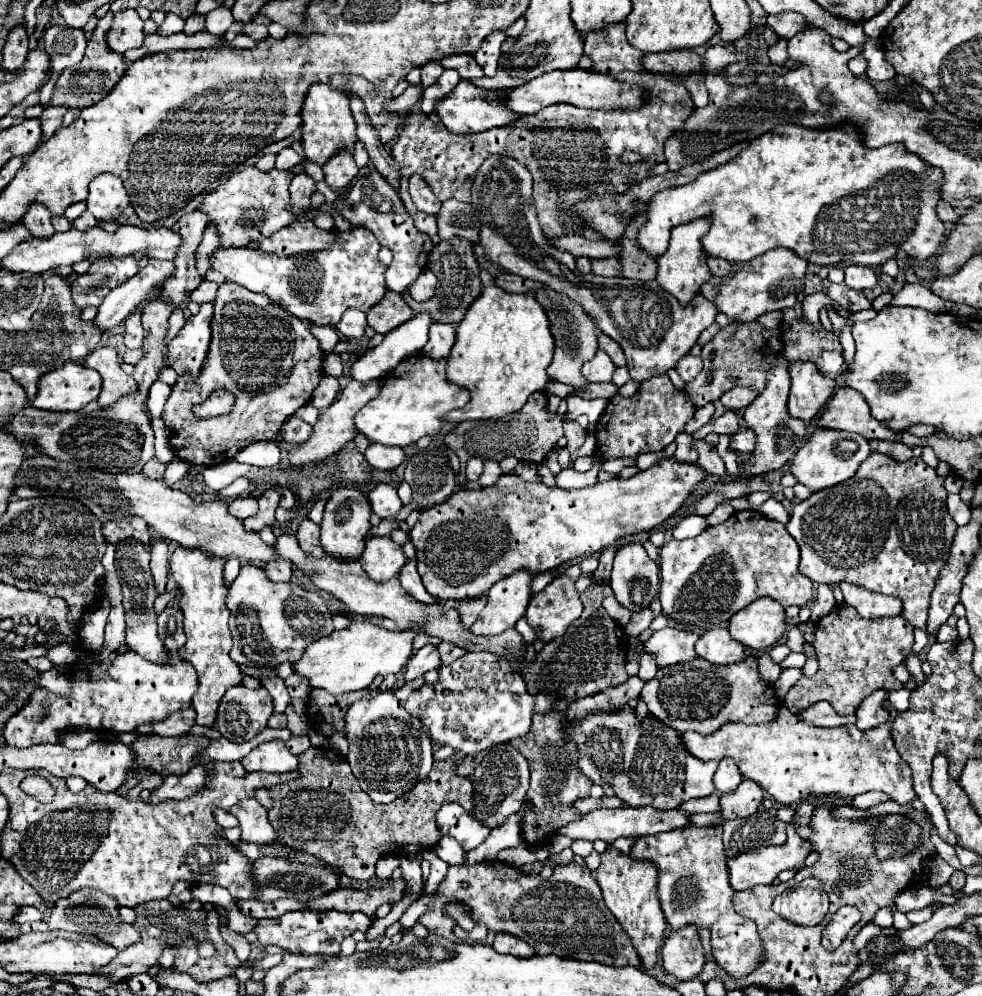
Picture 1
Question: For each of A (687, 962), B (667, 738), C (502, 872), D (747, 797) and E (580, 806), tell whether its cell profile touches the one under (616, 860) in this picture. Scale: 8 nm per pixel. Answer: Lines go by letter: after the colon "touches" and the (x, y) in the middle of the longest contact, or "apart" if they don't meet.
A: touches (661, 946)
B: apart
C: touches (618, 923)
D: apart
E: apart

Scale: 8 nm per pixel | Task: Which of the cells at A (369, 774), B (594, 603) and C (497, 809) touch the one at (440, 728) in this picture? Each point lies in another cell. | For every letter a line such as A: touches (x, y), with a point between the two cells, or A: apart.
A: touches (426, 730)
B: touches (524, 682)
C: touches (497, 744)

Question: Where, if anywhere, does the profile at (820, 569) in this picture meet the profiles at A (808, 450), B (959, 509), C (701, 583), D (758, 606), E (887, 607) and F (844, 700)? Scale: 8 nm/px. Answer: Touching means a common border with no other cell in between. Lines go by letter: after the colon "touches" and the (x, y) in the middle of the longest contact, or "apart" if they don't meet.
A: touches (846, 479)
B: touches (949, 512)
C: touches (800, 556)
D: apart
E: touches (876, 592)
F: touches (907, 621)

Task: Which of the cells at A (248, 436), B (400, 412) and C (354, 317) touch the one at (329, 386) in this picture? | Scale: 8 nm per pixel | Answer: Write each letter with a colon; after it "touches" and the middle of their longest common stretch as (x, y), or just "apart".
A: touches (315, 388)
B: apart
C: apart

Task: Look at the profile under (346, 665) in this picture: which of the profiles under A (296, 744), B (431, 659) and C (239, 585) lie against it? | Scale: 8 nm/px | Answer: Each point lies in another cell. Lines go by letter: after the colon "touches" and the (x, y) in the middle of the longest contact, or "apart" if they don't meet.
A: apart
B: touches (408, 661)
C: touches (310, 643)

